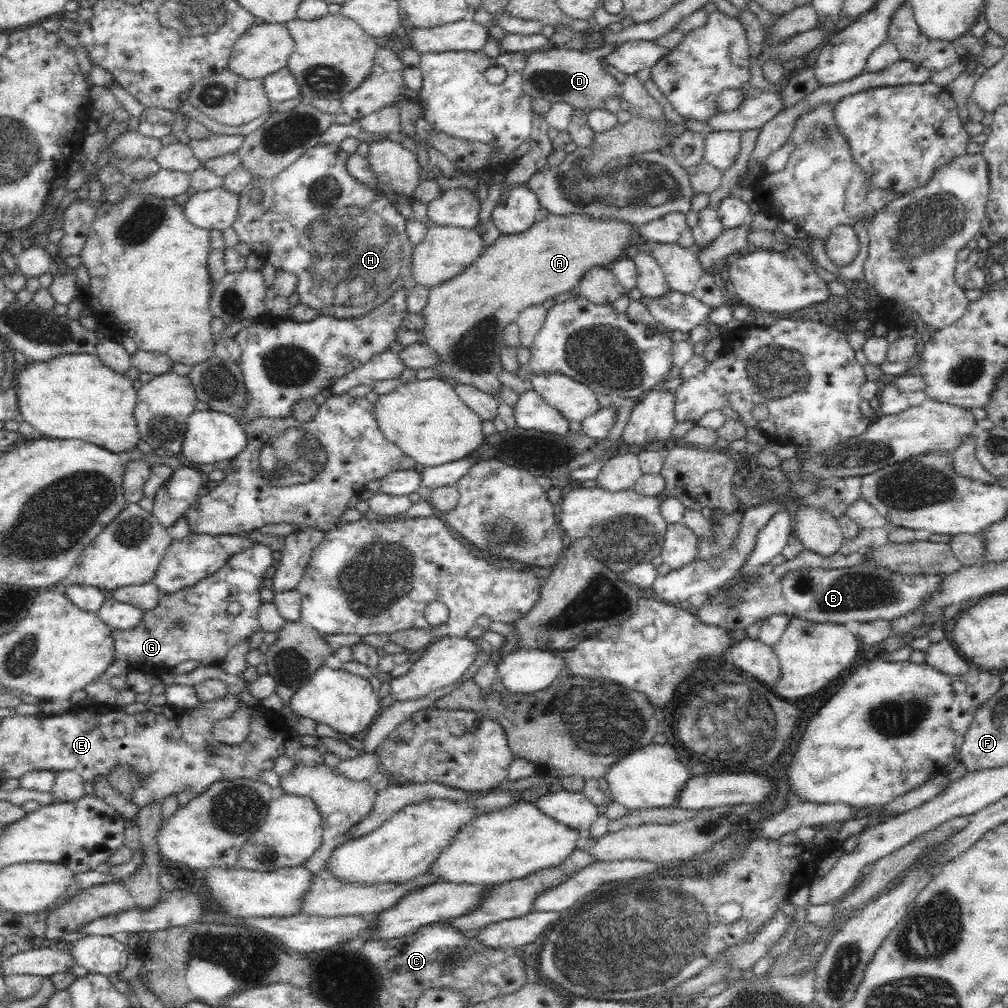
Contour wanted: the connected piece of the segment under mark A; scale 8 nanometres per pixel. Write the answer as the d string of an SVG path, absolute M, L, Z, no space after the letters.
M553 213L548 214L544 220L536 222L532 228L528 228L524 232L518 234L501 235L495 242L482 251L482 254L472 262L464 272L460 272L458 276L440 284L440 286L434 286L430 289L430 297L428 302L422 310L422 316L426 325L421 329L419 334L423 336L422 344L431 348L439 358L437 365L433 368L438 374L439 378L452 378L458 383L475 386L478 390L482 390L485 393L497 396L497 392L500 391L502 384L498 381L498 376L504 374L504 367L502 367L502 361L500 361L500 353L504 347L504 332L506 327L510 323L514 323L518 315L529 306L541 304L548 298L552 299L554 296L566 293L575 287L578 287L582 276L590 270L593 266L608 267L611 268L612 261L623 254L624 249L630 246L630 238L632 238L632 224L620 221L618 219L610 219L610 217L594 217L582 214L568 214L565 216L557 216Z

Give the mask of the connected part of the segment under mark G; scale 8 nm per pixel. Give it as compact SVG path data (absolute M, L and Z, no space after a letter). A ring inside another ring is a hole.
M261 543L236 551L216 572L191 587L163 593L155 607L143 611L140 624L132 630L112 629L116 660L128 661L132 669L166 677L174 666L196 660L204 666L222 662L228 650L261 630L259 608L264 572L274 562L272 549ZM238 602L240 614L229 614L228 604Z

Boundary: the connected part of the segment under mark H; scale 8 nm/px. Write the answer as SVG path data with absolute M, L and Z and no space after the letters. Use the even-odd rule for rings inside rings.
M338 145L312 146L308 147L305 150L305 154L302 154L298 160L290 164L289 168L282 170L282 172L276 174L276 176L252 179L246 186L246 189L238 194L240 196L238 213L234 223L231 224L239 240L246 242L251 250L258 254L258 257L262 259L263 263L270 262L270 264L276 268L276 271L282 270L306 280L306 282L298 286L295 290L295 292L298 293L300 303L316 309L320 315L336 317L338 319L358 318L368 311L374 310L379 304L382 304L385 300L392 297L392 294L404 288L406 284L410 284L413 273L411 270L413 244L408 239L408 235L406 235L405 228L407 220L405 220L400 211L395 208L391 200L380 196L381 194L377 194L375 190L357 182L348 171L346 171L348 156L349 154L342 151ZM254 189L262 190L262 194L264 194L258 204L252 202L252 194L250 192Z

